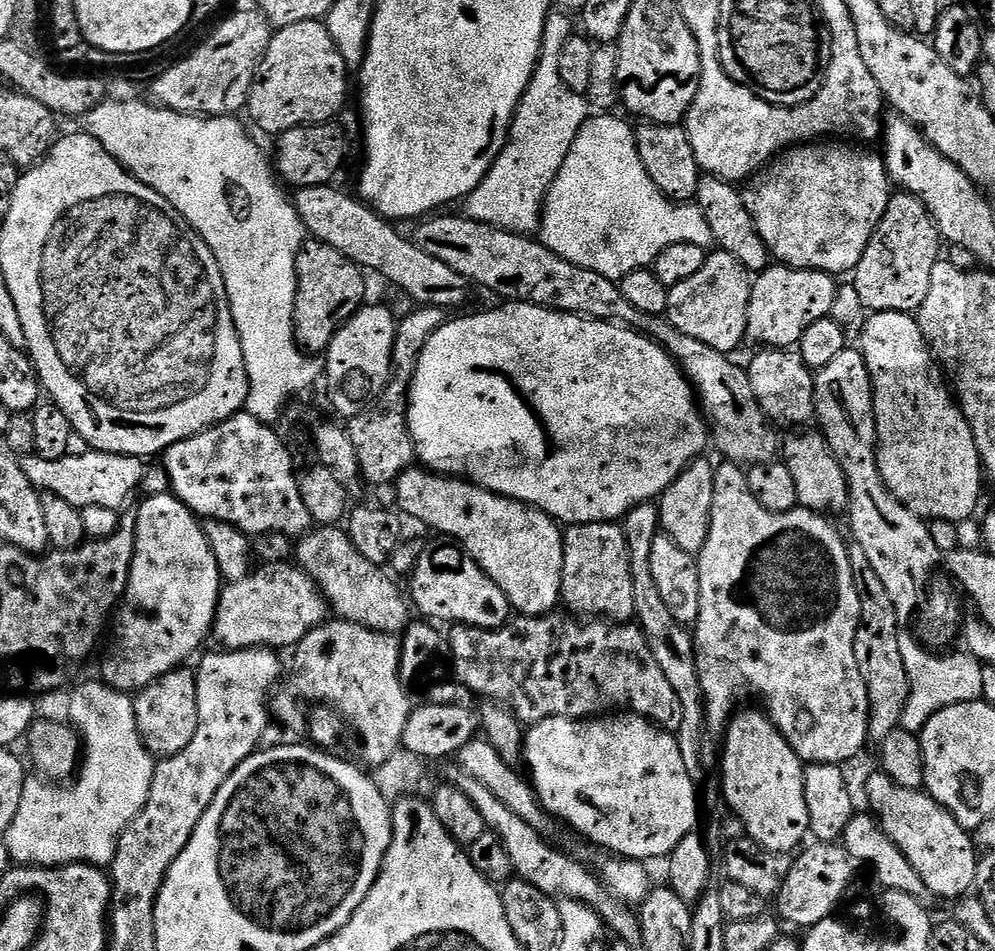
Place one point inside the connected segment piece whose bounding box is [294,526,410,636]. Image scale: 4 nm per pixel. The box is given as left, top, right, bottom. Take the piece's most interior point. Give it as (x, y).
(358, 590)

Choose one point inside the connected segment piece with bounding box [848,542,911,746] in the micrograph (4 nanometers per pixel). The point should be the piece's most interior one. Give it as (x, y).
(879, 657)

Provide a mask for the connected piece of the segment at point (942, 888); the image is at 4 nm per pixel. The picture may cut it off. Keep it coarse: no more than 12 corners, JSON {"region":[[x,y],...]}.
{"region":[[868,780],[871,815],[933,897],[976,883],[978,853],[924,790]]}

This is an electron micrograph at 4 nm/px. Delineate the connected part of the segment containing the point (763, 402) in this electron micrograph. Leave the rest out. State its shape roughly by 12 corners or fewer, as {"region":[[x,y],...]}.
{"region":[[761,347],[746,371],[773,425],[816,420],[816,378],[799,351]]}

